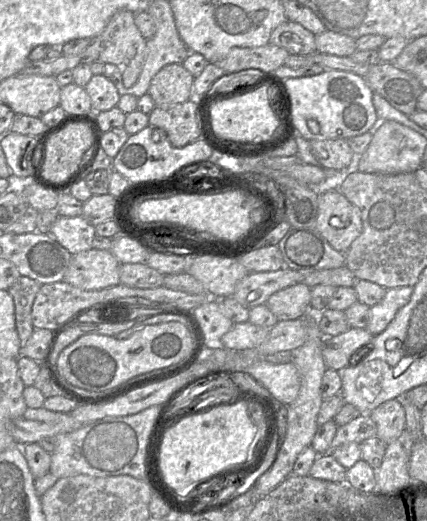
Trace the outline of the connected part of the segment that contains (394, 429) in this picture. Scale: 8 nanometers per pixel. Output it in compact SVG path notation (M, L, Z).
M401 399L386 401L372 410L369 415L377 427L376 436L386 445L405 430L405 410Z

